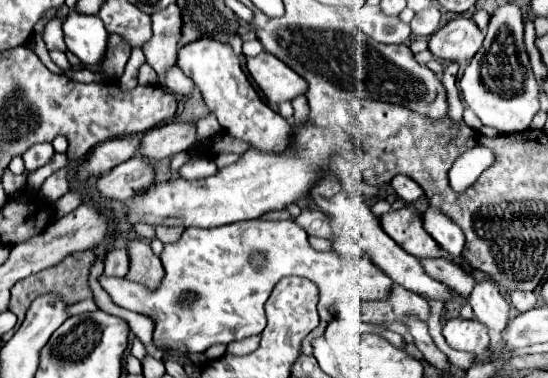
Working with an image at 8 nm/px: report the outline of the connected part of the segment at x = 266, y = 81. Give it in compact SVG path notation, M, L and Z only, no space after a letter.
M262 51L256 57L246 57L246 69L270 103L294 99L308 89L308 83L296 71L268 51Z

